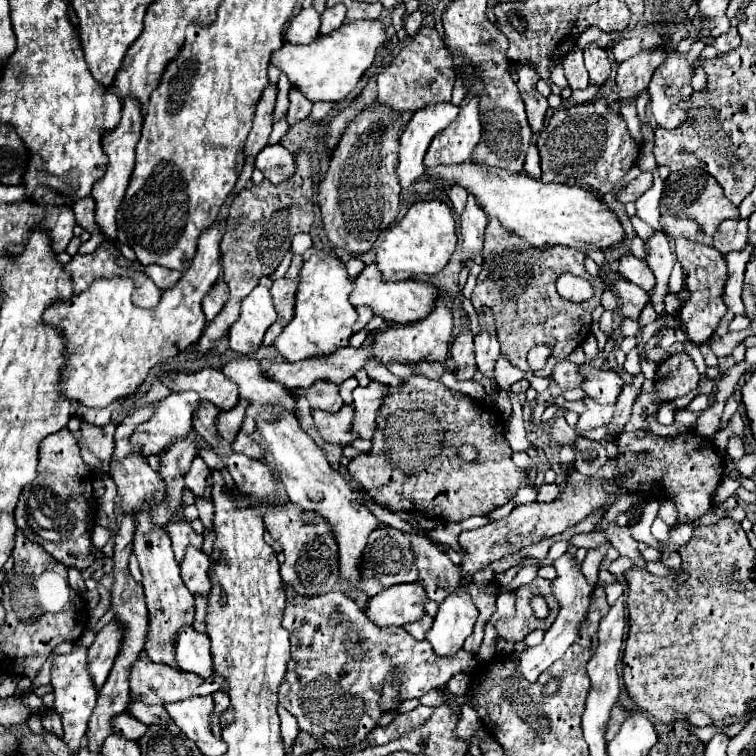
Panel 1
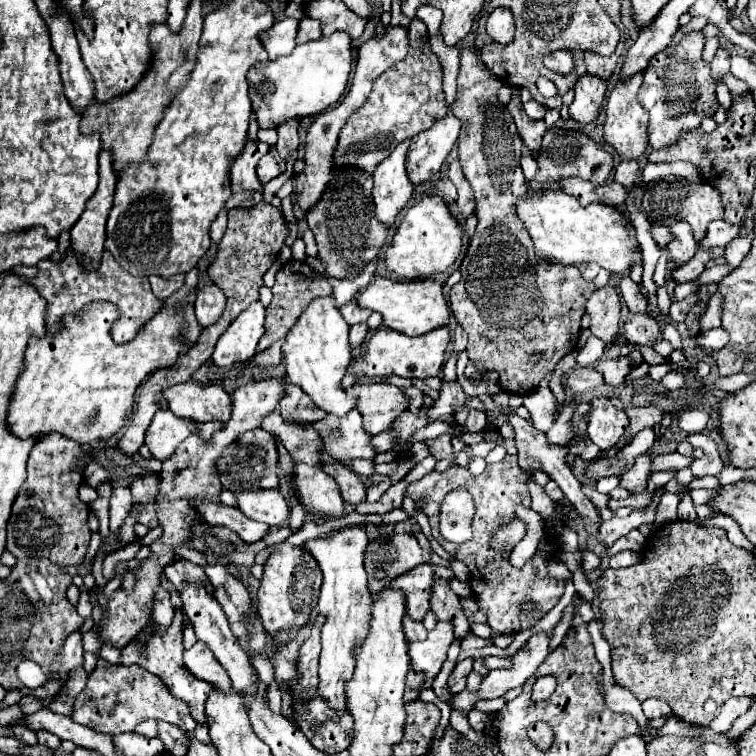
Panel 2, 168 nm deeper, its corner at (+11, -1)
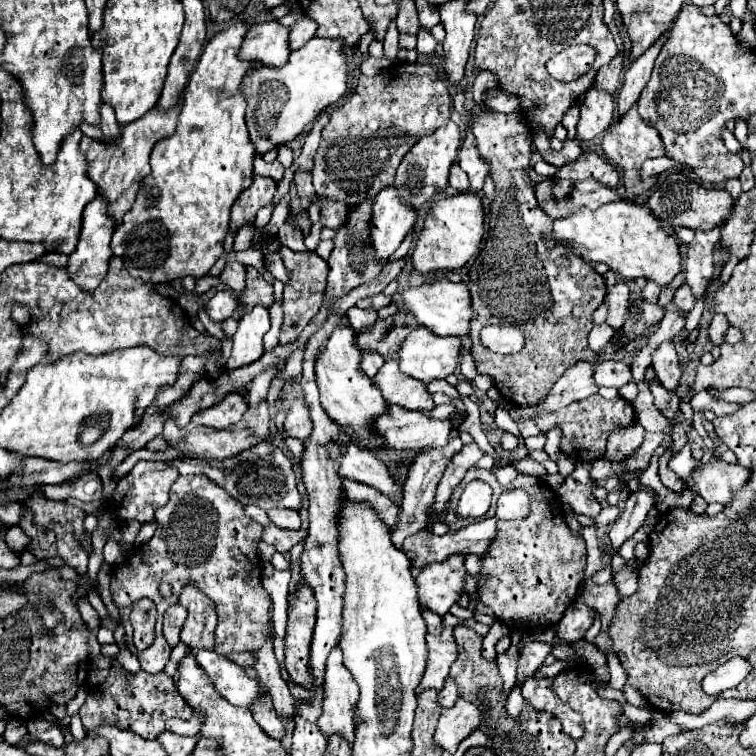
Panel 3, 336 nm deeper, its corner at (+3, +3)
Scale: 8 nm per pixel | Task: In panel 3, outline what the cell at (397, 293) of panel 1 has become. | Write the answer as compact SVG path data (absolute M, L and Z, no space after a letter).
M446 278L436 280L432 284L424 282L420 286L410 286L400 292L400 308L412 312L416 322L428 328L432 334L438 336L464 336L470 330L470 292L462 282L446 282Z

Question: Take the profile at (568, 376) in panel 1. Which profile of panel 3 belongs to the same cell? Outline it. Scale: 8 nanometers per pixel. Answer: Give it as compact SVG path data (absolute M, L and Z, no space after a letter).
M602 360L594 368L594 382L598 386L608 386L608 388L622 388L632 380L630 366L626 362L618 360Z

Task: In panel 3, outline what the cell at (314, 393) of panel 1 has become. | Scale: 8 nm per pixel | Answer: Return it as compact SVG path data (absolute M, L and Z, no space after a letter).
M298 396L292 400L292 406L286 414L284 428L290 436L296 436L300 440L306 440L312 434L312 420L310 420L310 412L304 402L304 396Z

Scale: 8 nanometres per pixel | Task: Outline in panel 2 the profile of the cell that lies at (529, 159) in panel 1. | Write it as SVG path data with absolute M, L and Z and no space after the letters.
M522 156L522 170L524 170L524 176L526 176L528 182L534 180L536 170L538 170L538 166L536 166L536 158L534 158L534 156Z

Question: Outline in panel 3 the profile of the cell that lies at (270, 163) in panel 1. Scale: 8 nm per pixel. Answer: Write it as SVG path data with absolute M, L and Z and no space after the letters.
M256 156L256 158L254 158L254 174L270 176L270 178L274 178L276 182L280 182L282 176L284 176L284 166L282 166L278 160L274 160L274 162L264 162L262 156Z

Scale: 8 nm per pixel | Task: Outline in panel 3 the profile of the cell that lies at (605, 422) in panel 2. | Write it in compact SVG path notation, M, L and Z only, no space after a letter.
M634 420L630 426L616 426L608 434L606 460L610 462L626 460L642 444L642 438L644 438L644 428L640 426L638 420Z

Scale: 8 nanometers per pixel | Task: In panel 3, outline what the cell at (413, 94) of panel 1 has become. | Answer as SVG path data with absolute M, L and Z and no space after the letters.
M414 62L414 64L398 64L398 70L386 70L378 76L360 76L354 88L352 98L348 98L336 112L332 112L330 122L322 130L320 146L314 154L314 190L320 196L354 204L360 198L374 198L380 188L394 182L396 166L402 156L422 138L432 134L436 128L444 126L450 120L450 104L452 96L448 90L446 78L442 78L430 64Z

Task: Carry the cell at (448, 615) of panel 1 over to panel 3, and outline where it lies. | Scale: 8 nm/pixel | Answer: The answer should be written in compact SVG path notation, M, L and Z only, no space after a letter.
M444 628L442 634L438 634L438 636L428 634L426 644L428 644L430 656L428 656L424 676L422 676L420 684L418 684L418 694L422 690L426 690L426 688L440 690L444 686L444 678L448 676L448 670L450 670L452 662L458 658L452 628Z

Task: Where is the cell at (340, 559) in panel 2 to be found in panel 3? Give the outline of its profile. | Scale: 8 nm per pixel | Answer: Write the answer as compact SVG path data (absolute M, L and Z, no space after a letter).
M336 644L326 662L324 702L322 702L324 710L322 716L318 718L324 736L342 734L346 740L352 742L354 738L352 714L356 708L356 698L358 698L358 684L346 670L340 644Z

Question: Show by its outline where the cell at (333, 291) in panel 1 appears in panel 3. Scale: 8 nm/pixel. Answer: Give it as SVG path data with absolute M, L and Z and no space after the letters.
M336 326L332 336L320 350L320 354L316 358L316 384L320 390L322 408L328 412L328 416L336 424L354 432L370 448L382 446L382 438L372 432L370 422L376 414L386 412L386 402L384 402L380 390L360 370L360 350L356 346L356 332L352 326Z

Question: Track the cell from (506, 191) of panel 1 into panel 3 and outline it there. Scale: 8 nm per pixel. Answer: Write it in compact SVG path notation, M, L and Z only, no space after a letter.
M628 200L602 204L598 210L576 208L570 216L554 220L554 236L560 244L568 244L582 260L604 262L624 278L644 276L658 286L666 286L682 270L682 256L672 236L672 226L660 222L648 208Z

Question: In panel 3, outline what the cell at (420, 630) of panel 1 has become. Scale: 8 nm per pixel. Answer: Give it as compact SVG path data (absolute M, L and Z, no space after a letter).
M424 610L422 612L424 620L426 620L426 626L428 626L428 634L440 634L442 630L442 616L430 612L430 610Z

